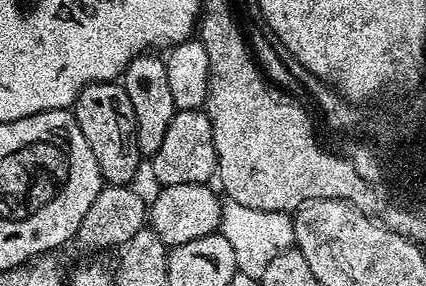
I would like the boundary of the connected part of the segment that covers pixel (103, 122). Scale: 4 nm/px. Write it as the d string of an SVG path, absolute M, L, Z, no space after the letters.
M96 81L93 85L87 85L76 97L74 116L78 127L82 127L82 135L86 135L86 143L90 143L90 151L94 151L101 178L110 185L127 185L135 182L142 158L136 142L134 107L130 103L130 95L126 95L123 84L116 81Z

